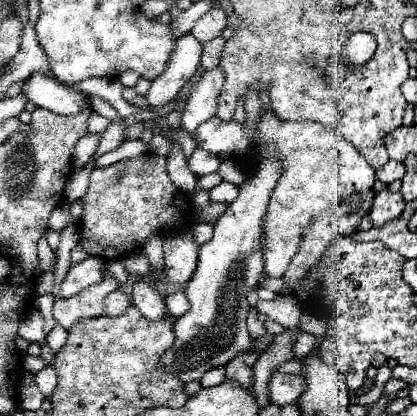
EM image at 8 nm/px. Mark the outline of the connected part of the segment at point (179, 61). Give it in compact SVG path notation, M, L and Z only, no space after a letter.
M184 34L178 38L176 50L172 52L166 70L152 80L150 92L146 94L152 112L158 112L160 108L176 100L180 88L198 68L200 54L202 54L202 44L192 34Z

